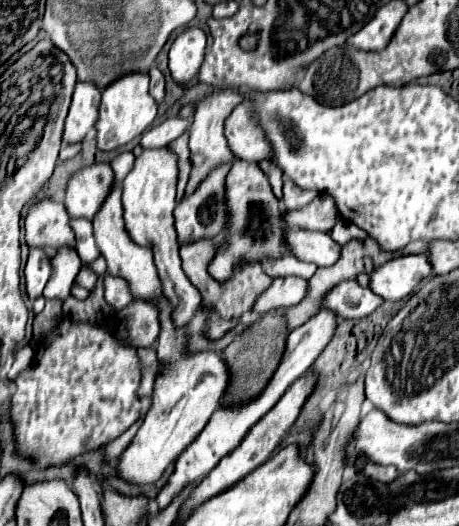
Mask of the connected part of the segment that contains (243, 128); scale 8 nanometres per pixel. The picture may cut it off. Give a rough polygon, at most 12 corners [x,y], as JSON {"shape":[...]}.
{"shape":[[239,104],[225,122],[231,152],[245,162],[273,160],[253,108]]}

